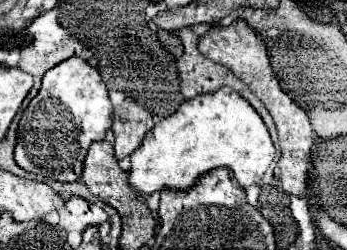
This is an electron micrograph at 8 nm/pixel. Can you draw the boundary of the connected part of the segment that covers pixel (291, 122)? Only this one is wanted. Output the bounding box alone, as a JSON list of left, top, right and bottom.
[198,20,316,198]

